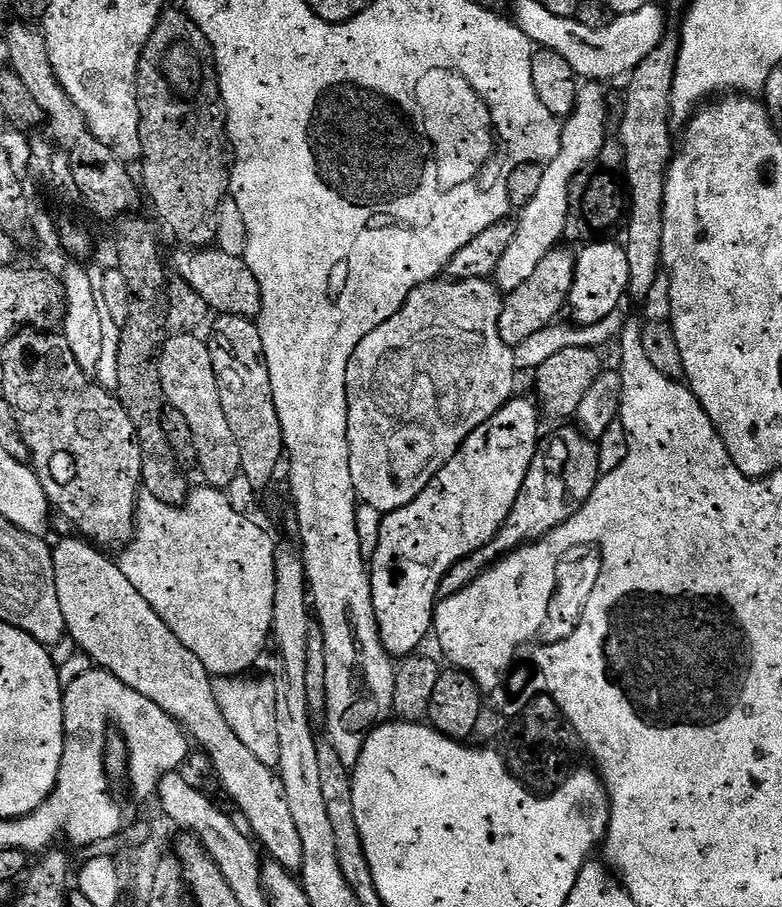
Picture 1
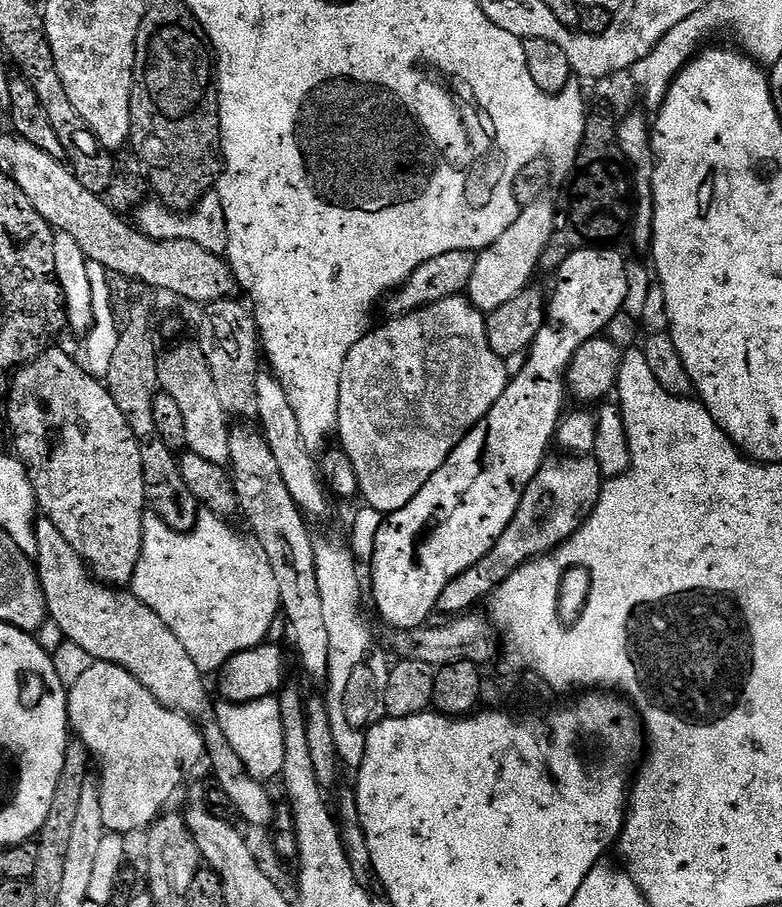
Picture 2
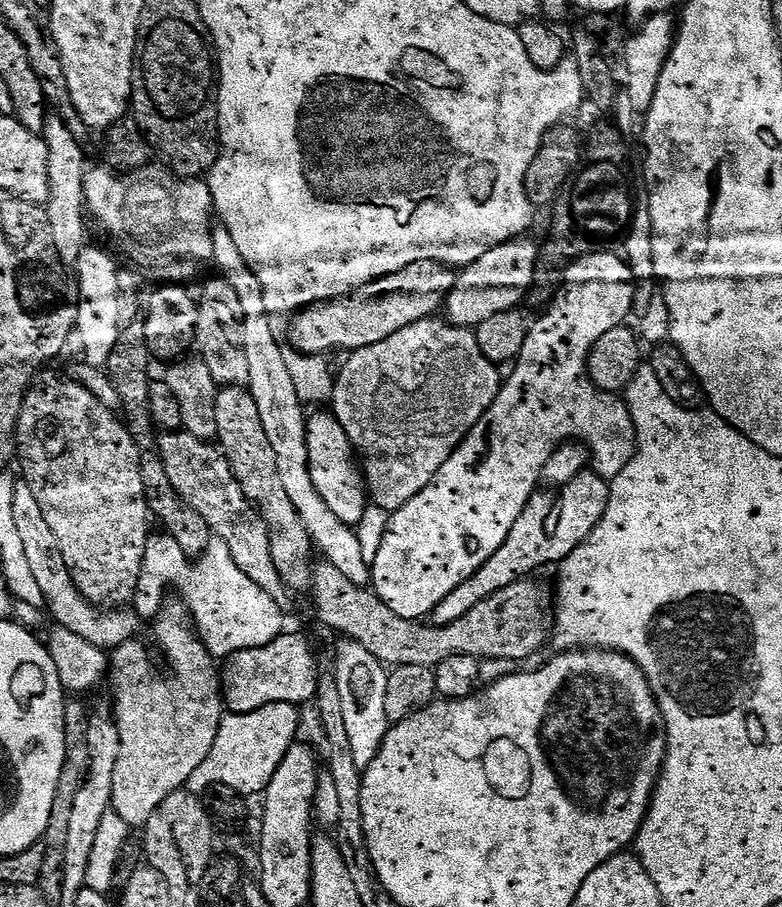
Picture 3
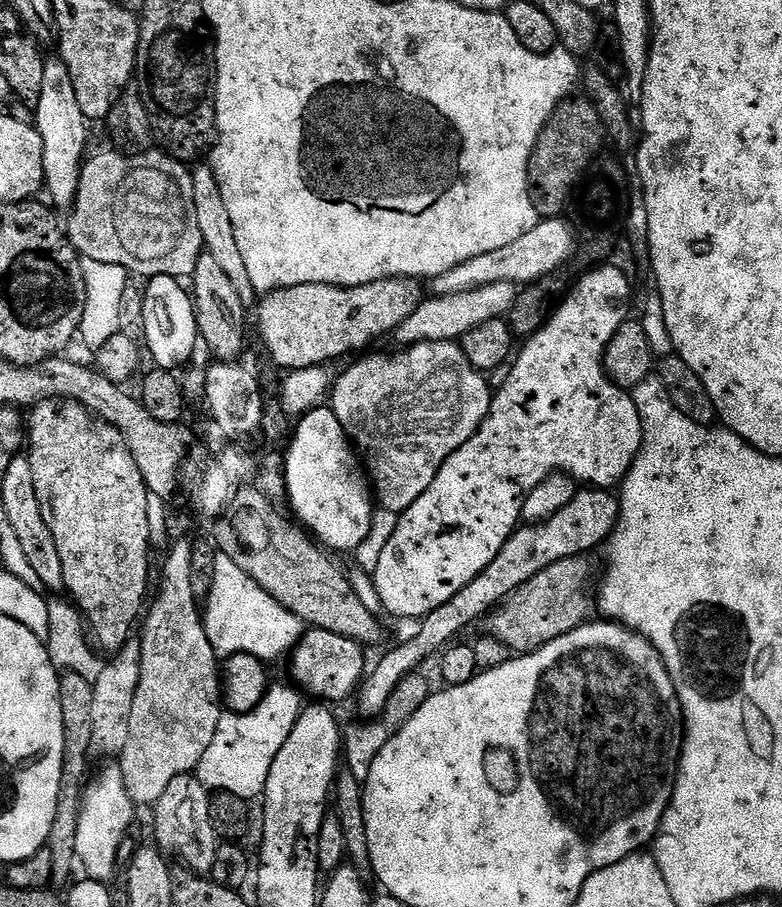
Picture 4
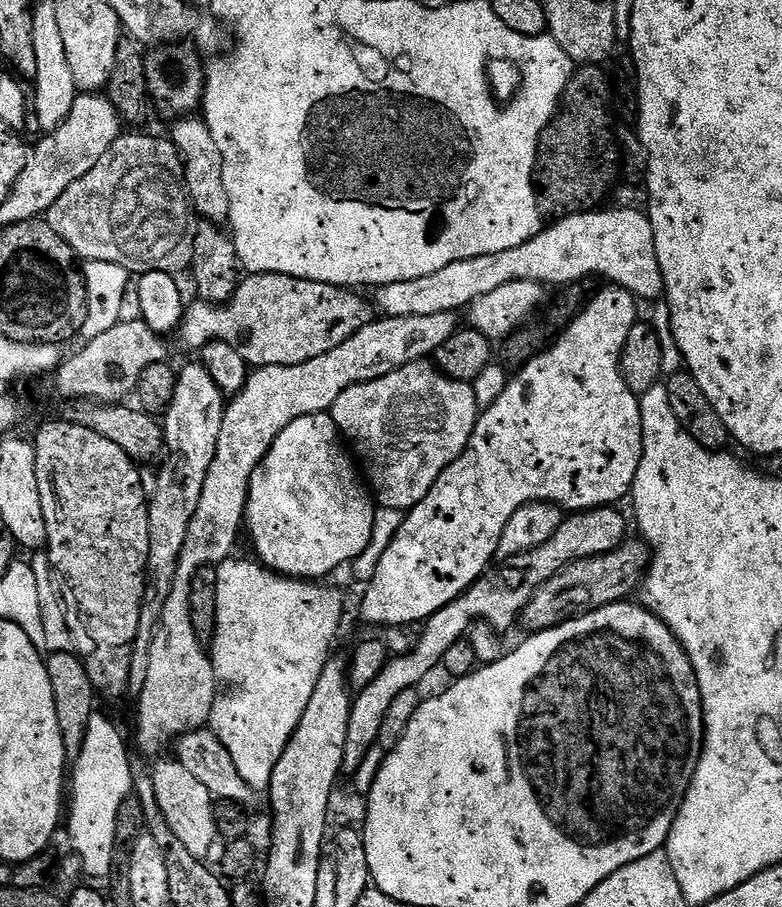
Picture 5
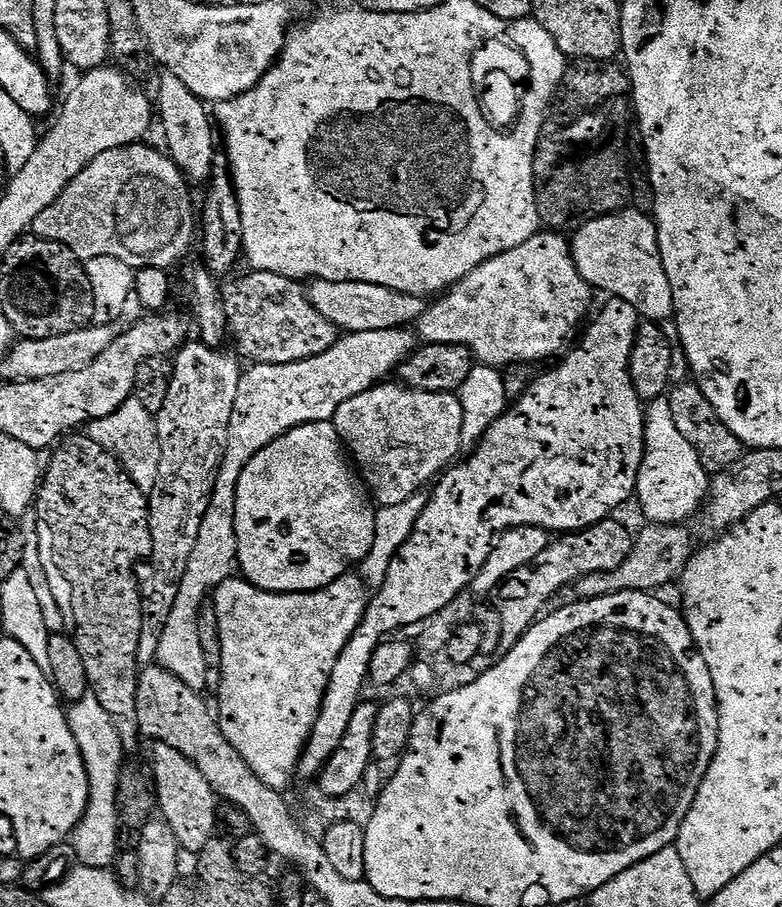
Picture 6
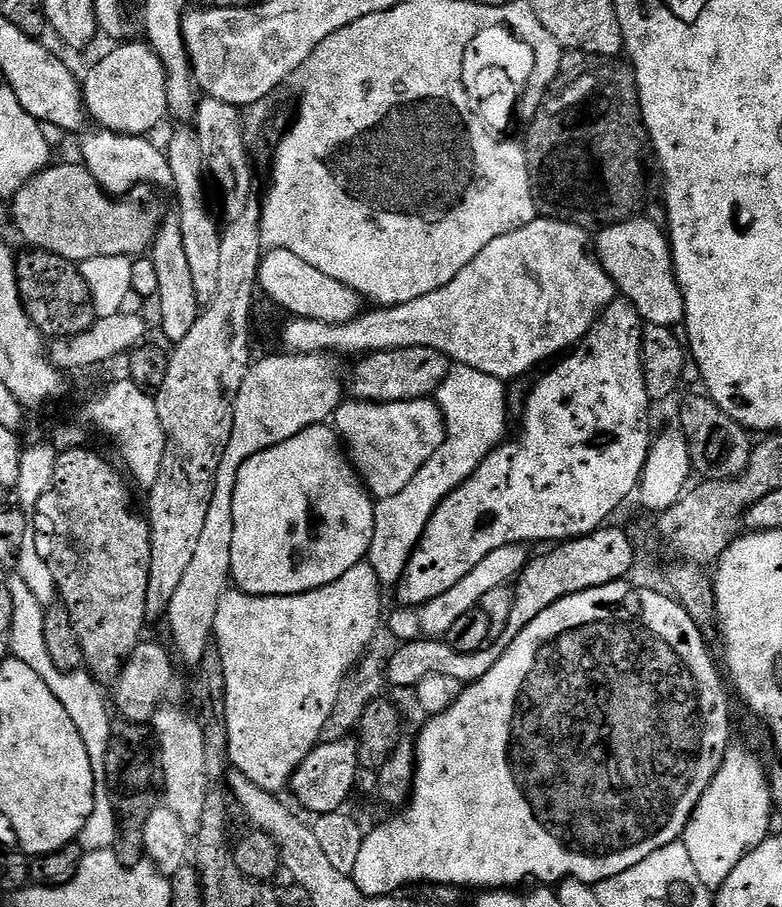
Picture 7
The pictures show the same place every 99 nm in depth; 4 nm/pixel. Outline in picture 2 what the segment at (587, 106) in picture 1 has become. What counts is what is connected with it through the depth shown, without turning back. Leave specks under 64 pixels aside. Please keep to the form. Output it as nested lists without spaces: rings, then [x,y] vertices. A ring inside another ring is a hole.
[[[544,203],[523,205],[514,226],[510,226],[510,230],[506,230],[506,234],[502,234],[498,242],[494,242],[476,256],[474,274],[470,274],[466,295],[479,312],[487,314],[498,310],[498,306],[506,306],[510,298],[514,298],[533,283],[532,275],[552,240],[556,220],[558,224],[557,213],[555,216],[551,206]]]

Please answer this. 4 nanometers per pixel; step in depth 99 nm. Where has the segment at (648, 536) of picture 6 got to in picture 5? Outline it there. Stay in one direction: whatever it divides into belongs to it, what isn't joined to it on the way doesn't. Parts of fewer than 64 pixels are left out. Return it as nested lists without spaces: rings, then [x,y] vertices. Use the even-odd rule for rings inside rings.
[[[625,539],[614,550],[601,556],[582,558],[578,562],[570,562],[554,578],[550,578],[534,594],[522,613],[522,624],[528,627],[529,633],[545,632],[575,616],[585,616],[594,610],[606,607],[607,604],[619,604],[627,601],[632,591],[643,585],[644,577],[652,563],[652,554],[643,539]]]

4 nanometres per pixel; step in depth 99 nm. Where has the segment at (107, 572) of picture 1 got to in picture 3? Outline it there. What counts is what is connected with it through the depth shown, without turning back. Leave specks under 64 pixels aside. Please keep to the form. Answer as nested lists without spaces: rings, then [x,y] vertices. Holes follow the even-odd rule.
[[[23,482],[17,483],[14,490],[14,522],[18,534],[22,537],[22,547],[26,550],[26,558],[30,562],[32,573],[38,586],[42,589],[44,608],[56,619],[55,623],[66,630],[74,630],[74,634],[86,638],[86,642],[94,642],[94,646],[111,650],[127,640],[137,639],[141,617],[132,610],[105,610],[84,597],[74,586],[74,578],[70,578],[70,570],[62,558],[62,550],[58,550],[58,538],[54,538],[54,530],[46,526],[46,518],[42,518],[42,506],[38,498],[34,498],[34,490]]]

